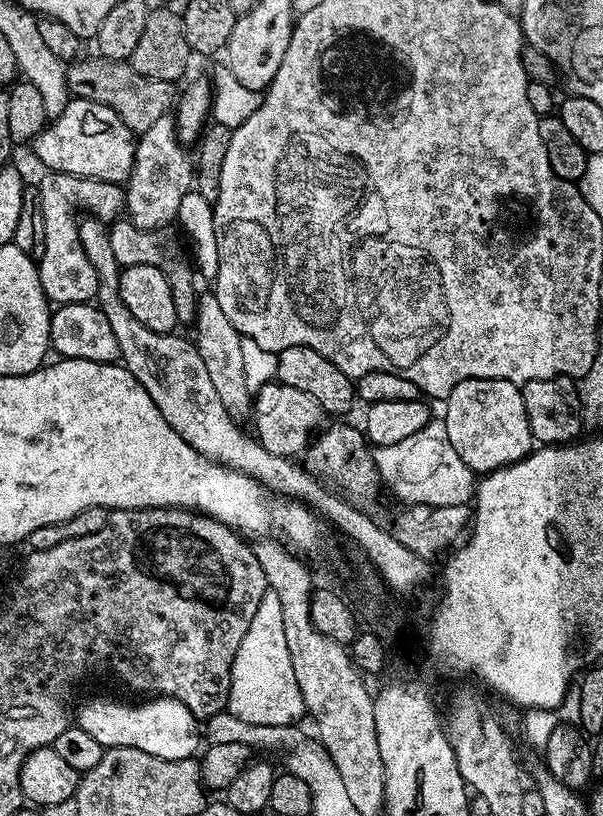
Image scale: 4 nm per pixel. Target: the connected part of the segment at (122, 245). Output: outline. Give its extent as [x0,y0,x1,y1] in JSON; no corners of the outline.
[110,218,198,325]

